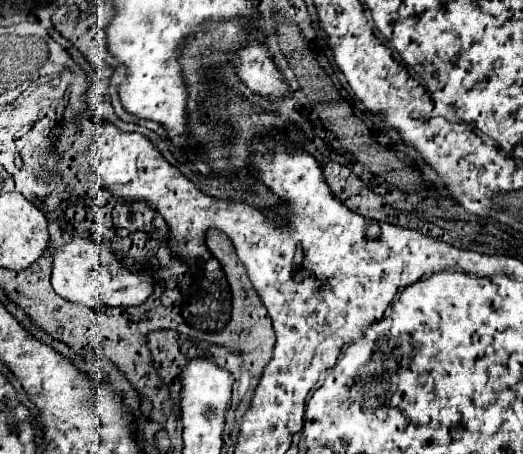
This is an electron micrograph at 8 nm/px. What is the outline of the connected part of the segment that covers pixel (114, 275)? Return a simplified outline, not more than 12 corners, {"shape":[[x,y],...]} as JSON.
{"shape":[[101,240],[53,254],[51,284],[91,308],[143,304],[151,276]]}

